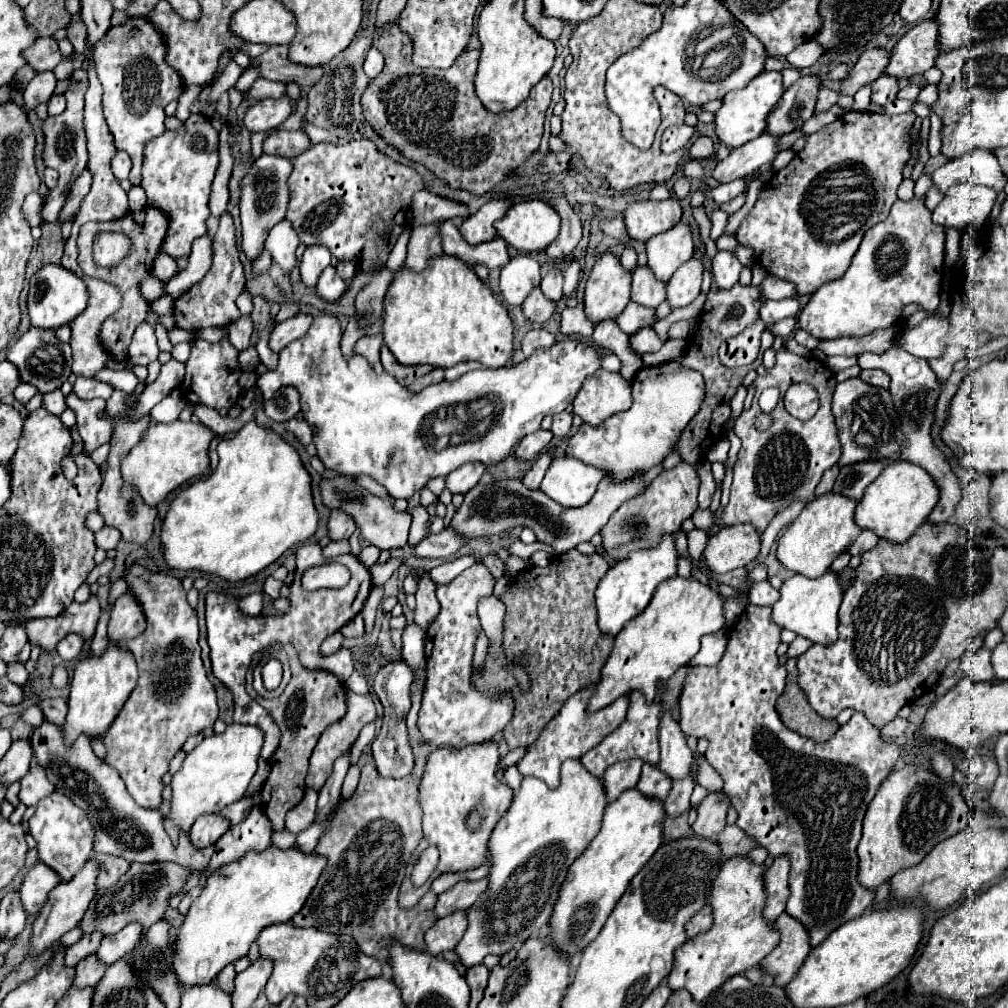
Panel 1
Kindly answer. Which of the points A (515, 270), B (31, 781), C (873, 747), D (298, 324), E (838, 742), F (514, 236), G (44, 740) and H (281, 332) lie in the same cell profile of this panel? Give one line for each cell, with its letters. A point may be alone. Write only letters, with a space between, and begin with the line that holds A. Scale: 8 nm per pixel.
A
B
C E
D H
F
G

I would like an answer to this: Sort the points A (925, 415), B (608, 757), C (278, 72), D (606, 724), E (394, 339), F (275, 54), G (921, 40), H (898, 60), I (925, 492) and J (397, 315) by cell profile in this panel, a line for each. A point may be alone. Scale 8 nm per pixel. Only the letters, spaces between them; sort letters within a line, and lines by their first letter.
A
B
C F
D
E J
G H
I

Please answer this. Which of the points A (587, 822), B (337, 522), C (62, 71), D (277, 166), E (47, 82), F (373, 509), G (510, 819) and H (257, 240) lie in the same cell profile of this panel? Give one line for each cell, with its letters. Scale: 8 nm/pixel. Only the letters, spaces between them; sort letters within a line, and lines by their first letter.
A G
B
C
D H
E
F

